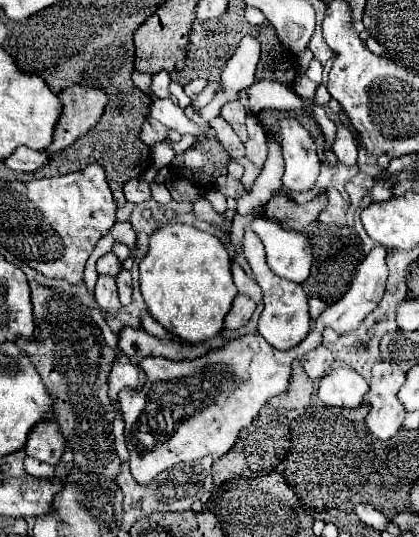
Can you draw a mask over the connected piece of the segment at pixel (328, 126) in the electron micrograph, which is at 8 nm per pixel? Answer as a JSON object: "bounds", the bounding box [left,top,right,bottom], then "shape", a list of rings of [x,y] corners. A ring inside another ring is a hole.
{"bounds":[313,105,337,149],"shape":[[[313,105],[313,113],[315,113],[315,117],[317,117],[317,123],[319,123],[321,129],[323,129],[325,143],[327,143],[327,147],[331,149],[331,147],[333,147],[333,141],[335,141],[335,133],[337,133],[335,123],[325,115],[325,109],[319,107],[319,105]]]}

